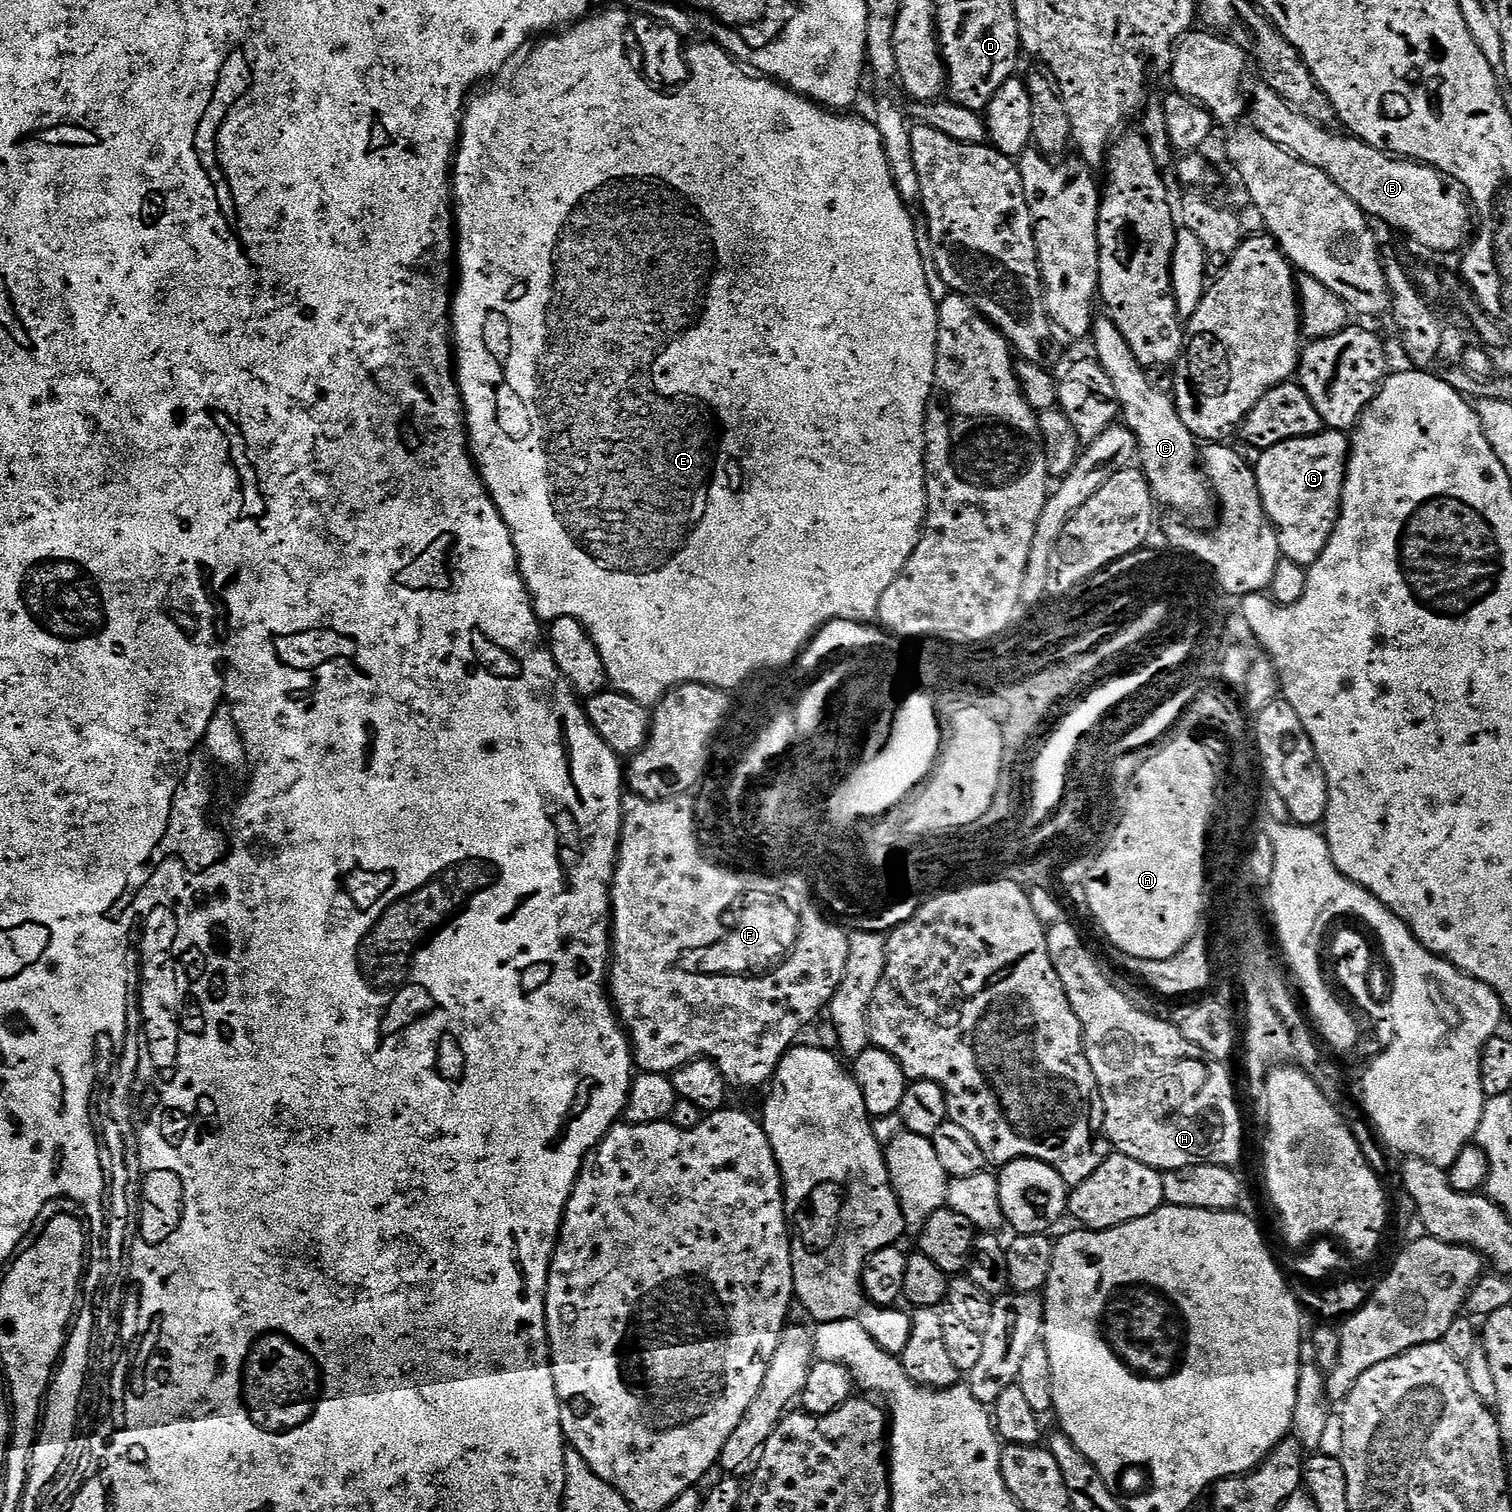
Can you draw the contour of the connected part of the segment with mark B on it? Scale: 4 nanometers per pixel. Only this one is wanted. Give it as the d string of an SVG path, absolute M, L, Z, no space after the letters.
M1260 82L1253 92L1251 89L1250 116L1251 112L1251 127L1270 138L1274 146L1282 146L1294 158L1322 170L1373 221L1381 220L1405 232L1414 243L1432 252L1459 253L1469 243L1474 228L1470 201L1438 169L1416 160L1389 156L1351 134L1335 136L1332 128L1323 128L1318 122L1310 122L1310 118L1302 118L1267 82Z

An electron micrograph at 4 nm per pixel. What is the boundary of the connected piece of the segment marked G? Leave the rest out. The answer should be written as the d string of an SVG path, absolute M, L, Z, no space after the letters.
M1325 430L1317 436L1307 436L1306 438L1294 438L1282 442L1273 448L1263 449L1259 453L1260 461L1255 461L1256 481L1258 482L1258 494L1262 498L1262 506L1266 510L1269 522L1276 528L1276 537L1280 543L1280 554L1283 559L1290 562L1298 562L1305 566L1311 566L1317 558L1322 554L1322 550L1328 544L1329 538L1332 537L1332 531L1336 529L1336 522L1340 519L1340 499L1344 494L1344 473L1348 466L1348 458L1350 455L1350 440L1345 433L1335 430Z

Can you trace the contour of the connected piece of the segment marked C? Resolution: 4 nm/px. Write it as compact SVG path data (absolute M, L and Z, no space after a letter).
M1097 319L1092 326L1091 340L1093 346L1096 347L1095 359L1100 361L1102 370L1106 370L1110 382L1114 382L1114 394L1118 394L1123 423L1136 435L1138 464L1148 480L1148 488L1152 491L1155 503L1157 505L1165 504L1166 507L1173 508L1174 511L1181 512L1184 516L1198 515L1207 508L1208 500L1210 504L1210 489L1198 463L1198 441L1190 430L1186 430L1176 409L1175 399L1162 394L1162 390L1158 390L1152 383L1151 375L1143 364L1136 361L1126 338L1122 338L1122 334L1113 320Z

